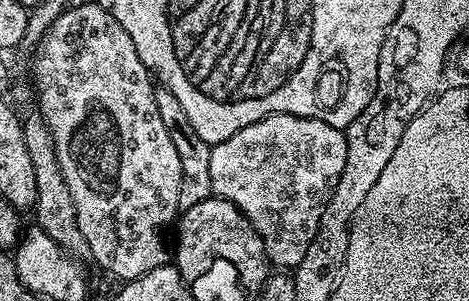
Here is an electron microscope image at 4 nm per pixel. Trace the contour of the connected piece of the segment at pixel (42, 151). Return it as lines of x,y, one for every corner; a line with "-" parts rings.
33,114
22,119
22,132
24,145
28,145
28,157
32,157
32,165
36,173
36,201
33,210
38,211
37,226
42,227
44,233
48,233
48,237
52,237
52,241
56,241
58,246
75,260
89,260
91,258
90,246
84,233
80,233
78,210
72,201
72,189
68,189
68,181
64,179
64,173
60,169
52,133
41,114

